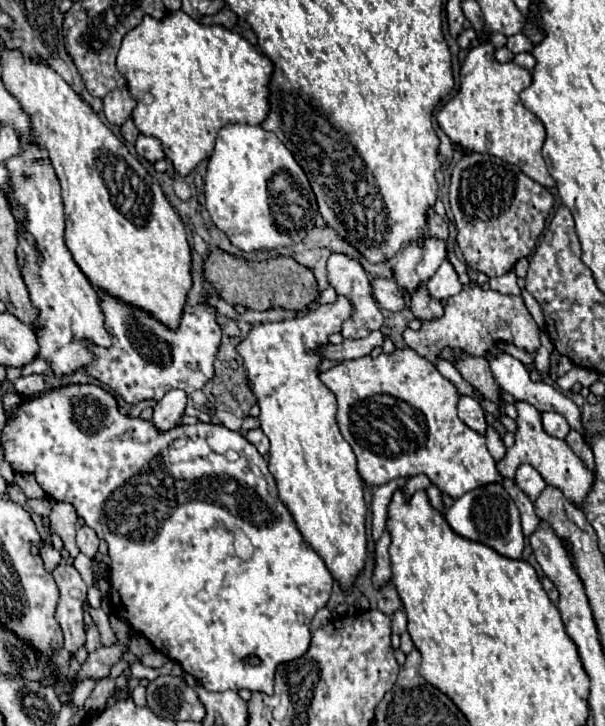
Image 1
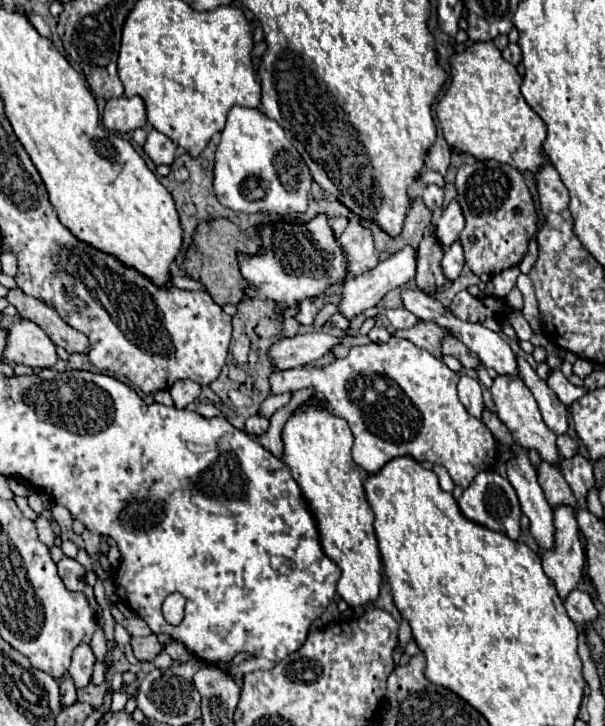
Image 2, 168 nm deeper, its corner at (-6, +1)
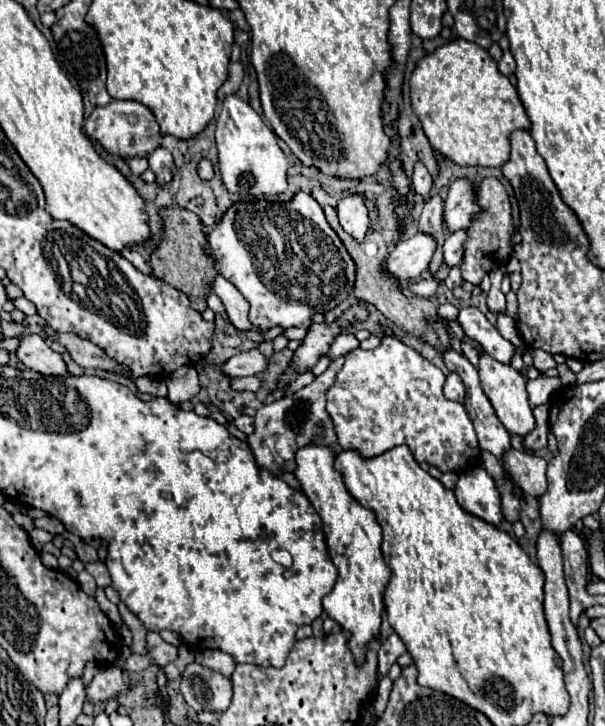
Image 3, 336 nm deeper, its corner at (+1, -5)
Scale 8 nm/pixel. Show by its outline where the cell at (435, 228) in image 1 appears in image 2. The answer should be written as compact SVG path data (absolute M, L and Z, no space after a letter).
M427 185L423 191L423 201L433 213L439 213L443 209L443 189L439 185Z

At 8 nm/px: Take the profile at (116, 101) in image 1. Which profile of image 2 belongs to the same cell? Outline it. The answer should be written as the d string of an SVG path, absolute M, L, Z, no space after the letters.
M119 97L109 99L102 115L102 124L117 131L117 133L131 133L139 127L147 127L147 113L145 103L141 97Z

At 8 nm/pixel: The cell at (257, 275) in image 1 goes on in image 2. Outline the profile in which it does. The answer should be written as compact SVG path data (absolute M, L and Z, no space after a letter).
M223 217L221 219L211 219L209 223L205 221L205 223L197 225L197 229L193 233L193 243L185 251L183 271L185 271L187 277L197 279L197 281L199 281L199 273L201 273L201 285L215 299L215 303L237 305L243 299L243 289L249 285L239 273L237 251L257 253L257 249L259 247L255 245L255 241L251 241L245 233L241 233L231 221L227 221Z

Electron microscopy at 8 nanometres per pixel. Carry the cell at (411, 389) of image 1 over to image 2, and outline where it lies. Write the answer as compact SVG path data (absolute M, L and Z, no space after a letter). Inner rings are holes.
M391 337L387 343L369 343L363 347L353 347L345 359L335 359L331 365L321 369L285 369L273 371L269 375L271 393L287 393L303 387L315 387L315 393L327 399L333 415L347 421L355 443L353 443L353 461L361 465L367 473L377 473L387 461L403 455L411 455L419 463L431 461L435 465L443 465L453 483L467 489L473 477L479 471L487 471L495 463L497 443L485 423L467 413L457 397L457 381L459 373L451 371L443 361L433 357L429 351L417 347L407 339ZM359 379L363 379L363 387L359 387ZM359 387L359 389L357 389Z

